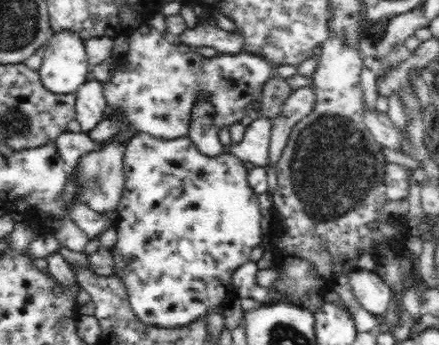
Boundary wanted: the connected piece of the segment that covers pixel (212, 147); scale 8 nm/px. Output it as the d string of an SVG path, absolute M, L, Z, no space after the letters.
M208 101L198 103L191 114L190 141L197 146L203 155L217 156L222 153L222 145L218 139L218 131L212 125L214 109Z

